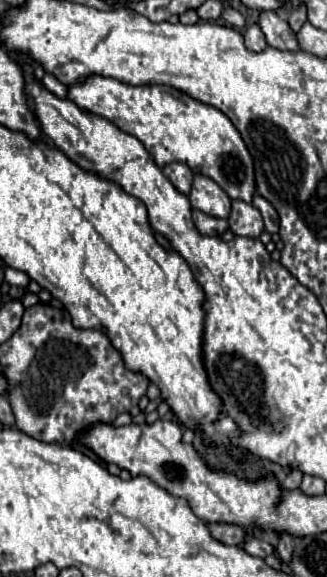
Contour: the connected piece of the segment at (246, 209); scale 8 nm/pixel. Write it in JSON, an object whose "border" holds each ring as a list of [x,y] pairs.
{"border":[[[235,200],[231,206],[231,216],[229,216],[229,228],[235,236],[247,236],[247,238],[259,238],[263,228],[263,218],[261,212],[243,200]]]}

